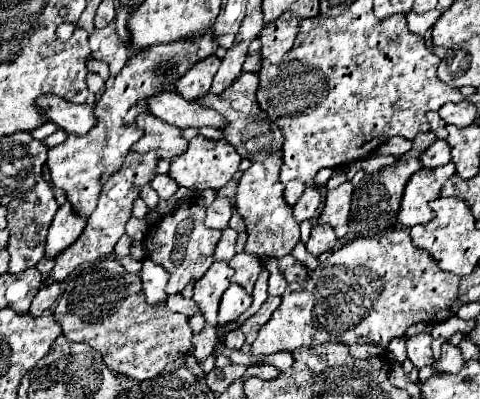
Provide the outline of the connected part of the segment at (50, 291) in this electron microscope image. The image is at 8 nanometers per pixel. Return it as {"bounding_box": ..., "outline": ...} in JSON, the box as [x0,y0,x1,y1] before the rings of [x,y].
{"bounding_box":[29,282,61,316],"outline":[[[53,282],[53,284],[45,284],[39,288],[39,292],[35,294],[33,302],[31,302],[31,308],[29,308],[29,314],[33,316],[41,316],[47,308],[51,308],[55,304],[55,300],[59,298],[61,290],[59,290],[59,284]]]}

